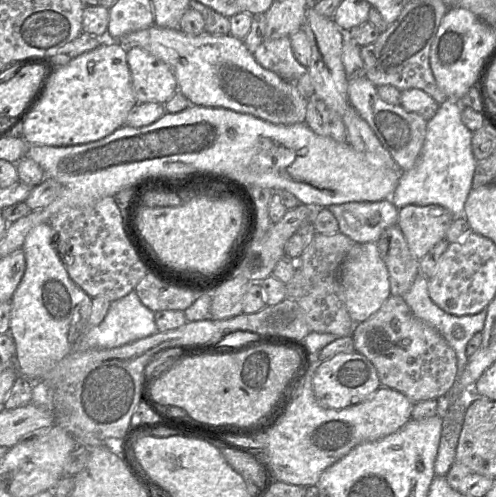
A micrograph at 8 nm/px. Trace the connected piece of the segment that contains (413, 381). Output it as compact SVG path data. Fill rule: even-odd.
M390 295L390 297L388 297L388 299L384 302L384 304L377 312L375 312L370 318L368 318L364 322L355 325L355 329L351 336L354 341L355 351L365 356L376 368L381 386L401 392L413 403L430 399L438 399L442 396L447 395L456 381L457 357L454 350L433 327L426 324L424 321L422 321L412 313L411 309L401 296Z

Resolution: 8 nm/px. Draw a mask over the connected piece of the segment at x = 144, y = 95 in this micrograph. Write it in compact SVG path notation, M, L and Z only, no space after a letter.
M127 48L127 64L137 103L165 104L178 90L171 68L145 49Z

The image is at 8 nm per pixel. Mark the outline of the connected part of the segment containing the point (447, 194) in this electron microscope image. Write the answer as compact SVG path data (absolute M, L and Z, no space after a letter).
M447 99L439 105L435 116L428 121L425 141L415 166L401 173L398 186L389 197L393 205L401 209L407 205L440 205L447 209L454 219L465 218L464 206L472 190L473 175L477 160L472 152L472 134L461 119L462 106L453 99Z

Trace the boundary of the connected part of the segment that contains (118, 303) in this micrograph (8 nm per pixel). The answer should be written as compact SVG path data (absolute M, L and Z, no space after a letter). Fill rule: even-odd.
M135 290L111 302L103 321L87 331L74 350L111 349L151 336L158 332L154 313L144 306Z

